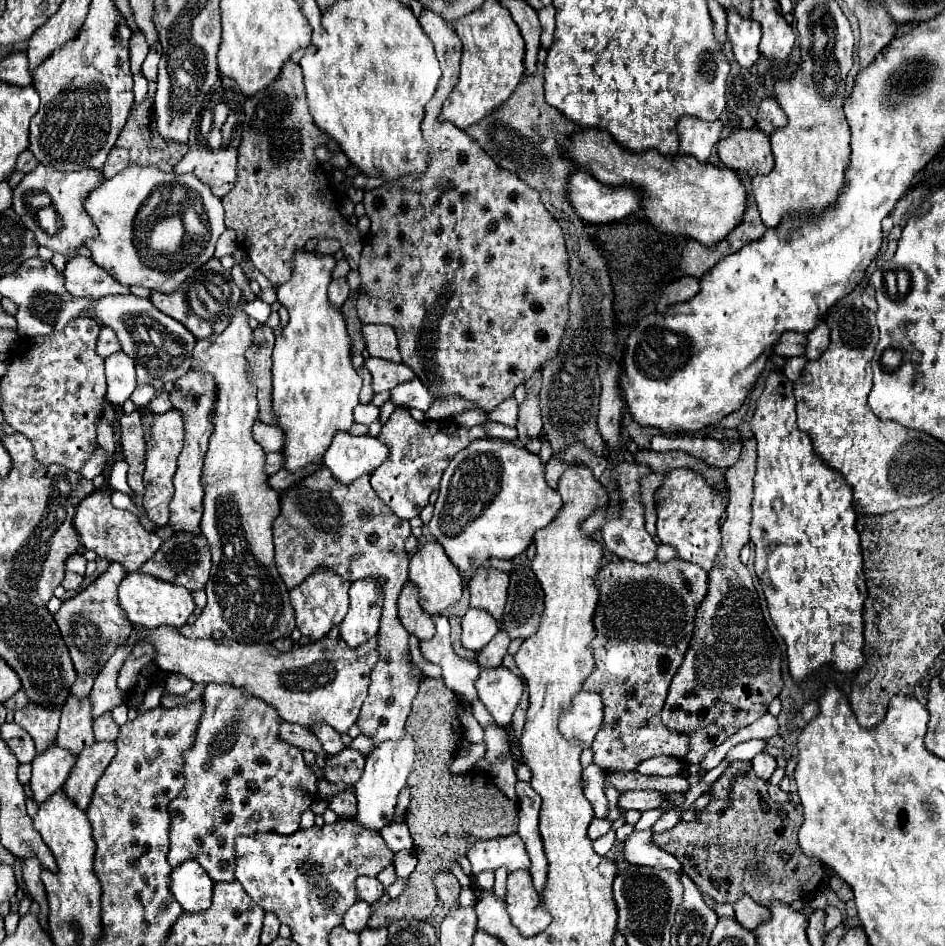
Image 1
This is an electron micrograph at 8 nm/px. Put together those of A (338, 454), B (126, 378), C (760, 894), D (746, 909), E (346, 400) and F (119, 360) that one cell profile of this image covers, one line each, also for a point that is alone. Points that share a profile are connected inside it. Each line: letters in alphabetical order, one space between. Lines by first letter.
A
B F
C
D
E

